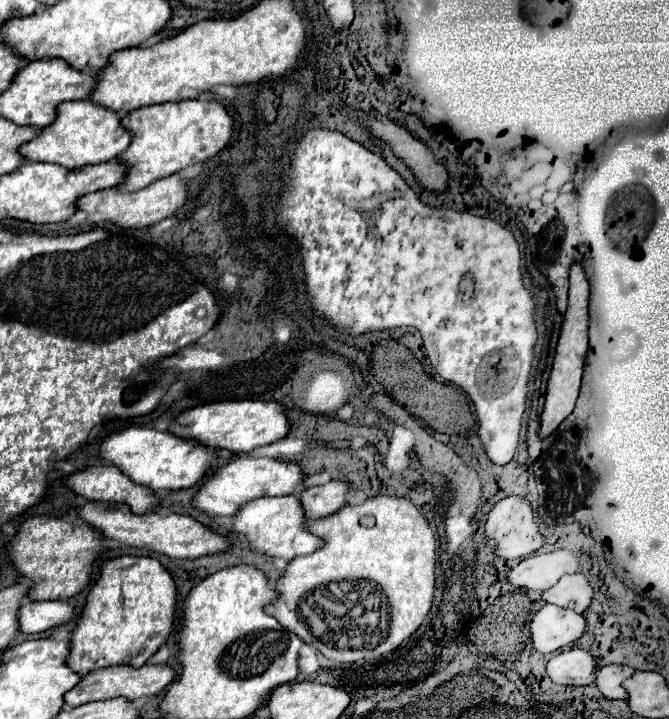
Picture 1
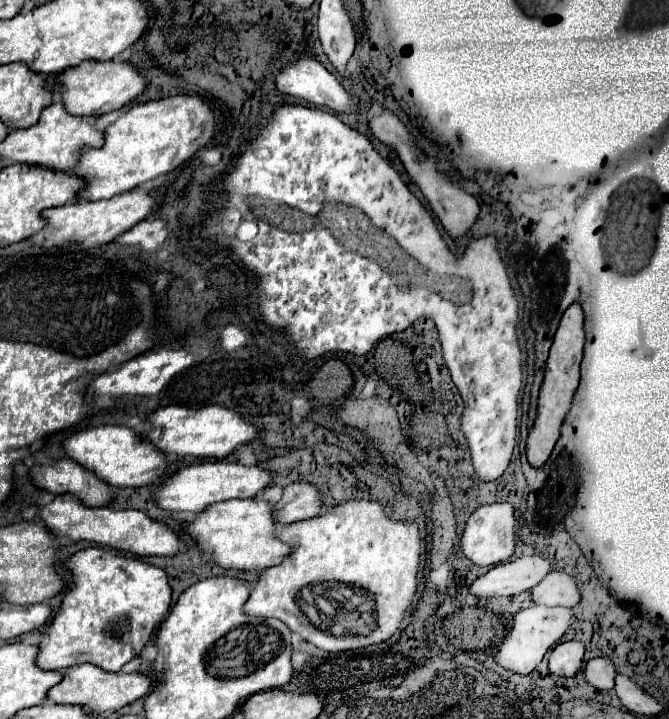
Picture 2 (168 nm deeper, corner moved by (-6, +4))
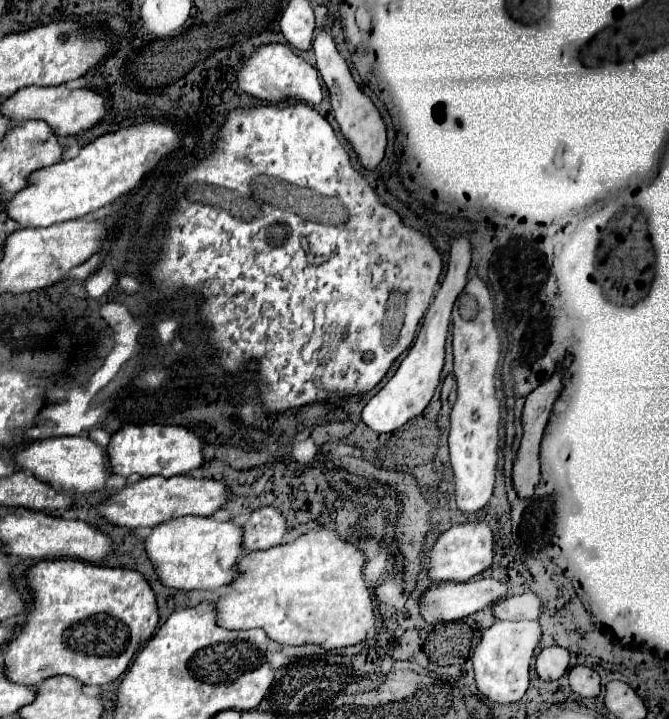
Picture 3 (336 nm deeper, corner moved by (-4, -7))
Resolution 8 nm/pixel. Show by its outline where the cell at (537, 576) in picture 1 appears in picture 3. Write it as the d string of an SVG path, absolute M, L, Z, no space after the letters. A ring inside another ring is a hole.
M477 579L477 581L463 581L463 583L441 583L439 587L431 587L427 589L427 593L423 595L421 603L421 615L425 617L427 623L437 623L437 621L457 621L457 619L465 619L471 613L477 613L481 609L487 609L491 605L495 605L497 601L505 599L509 595L511 587L507 581L499 581L499 579Z

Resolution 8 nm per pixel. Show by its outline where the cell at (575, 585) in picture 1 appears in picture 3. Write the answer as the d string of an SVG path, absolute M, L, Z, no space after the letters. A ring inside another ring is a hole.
M523 593L523 595L511 595L507 599L501 599L501 603L493 605L497 619L509 619L509 621L533 621L539 619L543 609L543 601L537 593Z

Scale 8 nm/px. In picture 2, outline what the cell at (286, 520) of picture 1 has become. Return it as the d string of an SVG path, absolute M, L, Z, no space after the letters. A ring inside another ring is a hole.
M227 500L199 512L183 530L195 540L197 548L225 570L263 570L283 562L289 556L289 546L275 538L279 524L273 520L273 510L267 502L257 500Z

